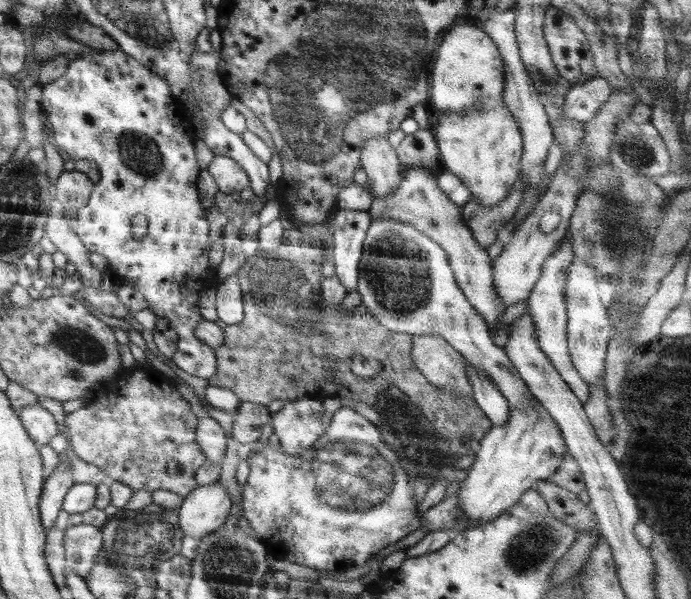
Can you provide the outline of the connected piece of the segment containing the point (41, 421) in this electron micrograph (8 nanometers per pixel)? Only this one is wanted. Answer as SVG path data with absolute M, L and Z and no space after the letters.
M38 403L26 405L18 413L26 434L39 447L50 444L50 438L59 433L54 416Z

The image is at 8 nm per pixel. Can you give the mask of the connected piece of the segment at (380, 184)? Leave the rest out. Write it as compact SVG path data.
M386 135L365 140L361 148L360 162L361 168L372 182L369 190L373 198L387 197L402 180L404 167Z

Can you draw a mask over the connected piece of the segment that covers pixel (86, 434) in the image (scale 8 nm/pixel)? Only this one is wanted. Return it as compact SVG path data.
M134 370L132 374L120 376L119 384L114 382L108 386L108 394L104 397L98 397L93 404L84 404L68 413L64 421L68 428L65 436L68 436L76 456L106 472L108 481L122 482L134 491L152 493L154 490L170 490L185 499L197 488L194 476L207 460L196 441L197 414L192 410L189 400L172 383L150 382L144 372Z

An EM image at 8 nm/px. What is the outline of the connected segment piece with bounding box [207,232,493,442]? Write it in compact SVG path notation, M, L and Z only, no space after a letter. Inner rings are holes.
M286 232L286 240L282 240L282 244L278 248L274 248L271 251L263 251L259 249L257 252L250 251L248 252L248 257L245 260L245 263L240 267L238 272L239 285L243 292L243 319L240 322L227 325L223 331L225 332L225 341L222 343L222 346L214 348L214 354L217 358L217 371L214 373L214 376L211 376L207 379L208 384L214 385L217 387L224 387L230 389L238 398L243 402L254 402L256 404L263 404L268 406L272 400L281 400L281 401L294 401L297 399L303 399L308 397L309 399L314 399L317 401L322 401L326 397L340 397L348 398L348 400L356 400L356 402L362 402L366 400L366 404L374 404L376 401L376 396L379 395L379 392L384 392L390 384L402 384L402 392L406 393L409 396L409 399L421 409L421 412L429 418L430 420L438 420L438 428L446 430L446 432L462 432L462 436L466 436L468 439L481 441L482 438L490 432L490 429L493 427L493 424L490 422L490 419L482 412L482 409L477 405L477 402L472 398L472 400L466 400L464 397L453 397L451 394L448 394L444 389L437 387L435 384L432 384L415 366L414 361L411 357L411 348L413 345L413 335L406 335L406 348L402 350L396 350L394 352L394 331L388 330L382 323L378 324L378 319L374 320L374 315L366 316L366 306L364 304L358 305L358 324L324 324L323 316L321 315L323 307L323 296L321 291L321 280L323 280L321 274L321 267L323 264L322 254L323 248L318 248L314 244L306 244L306 240L302 240L302 236L298 236L298 232ZM363 356L364 358L370 359L375 363L378 368L375 375L372 378L358 378L350 370L350 363L352 357Z

